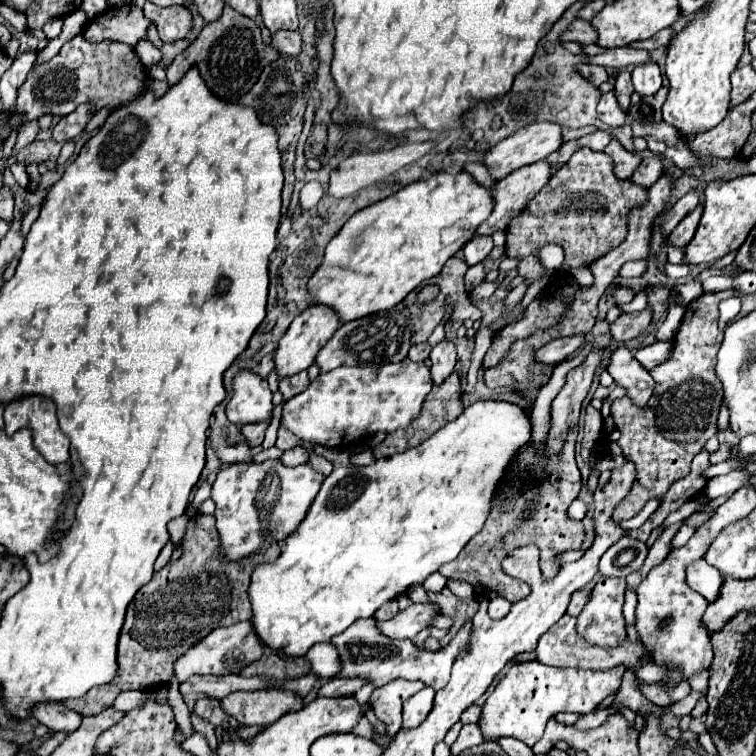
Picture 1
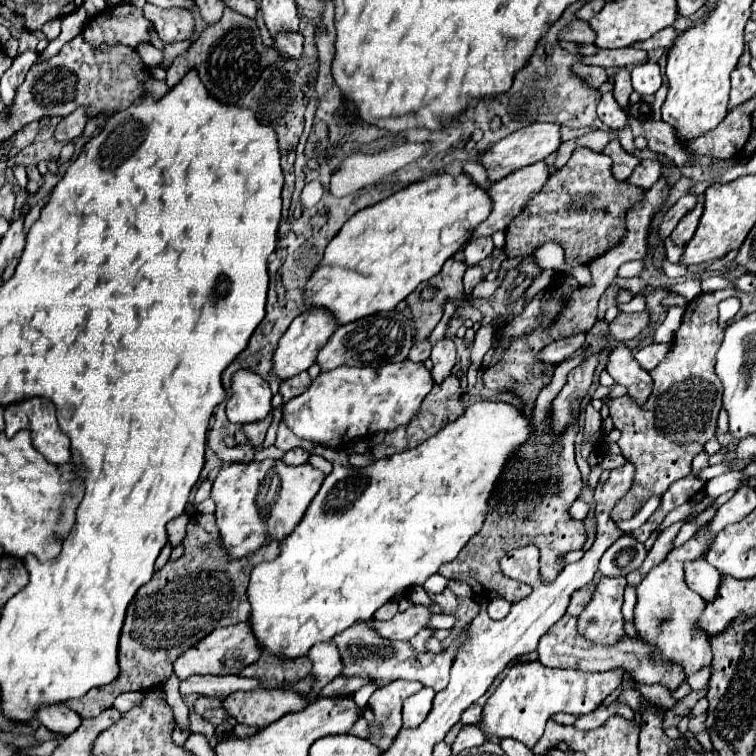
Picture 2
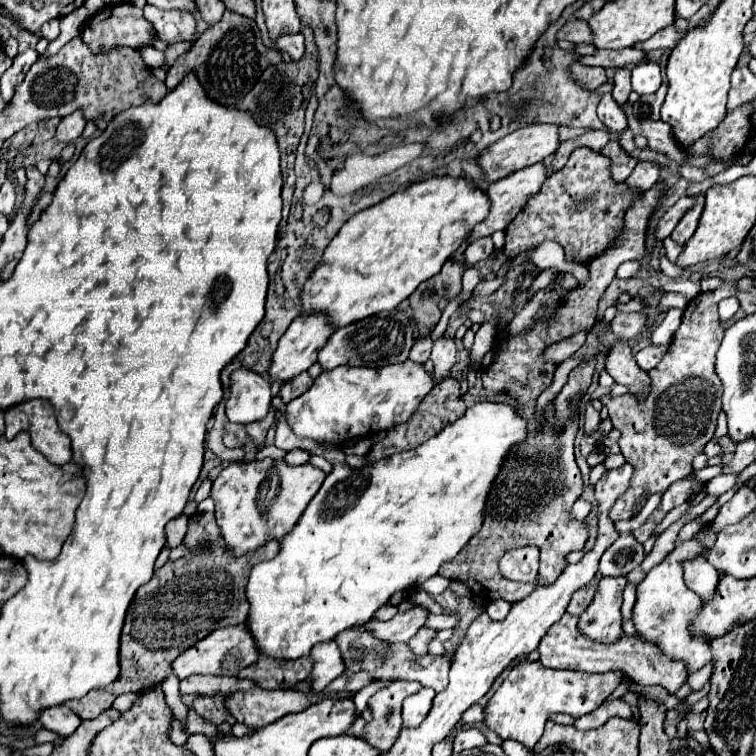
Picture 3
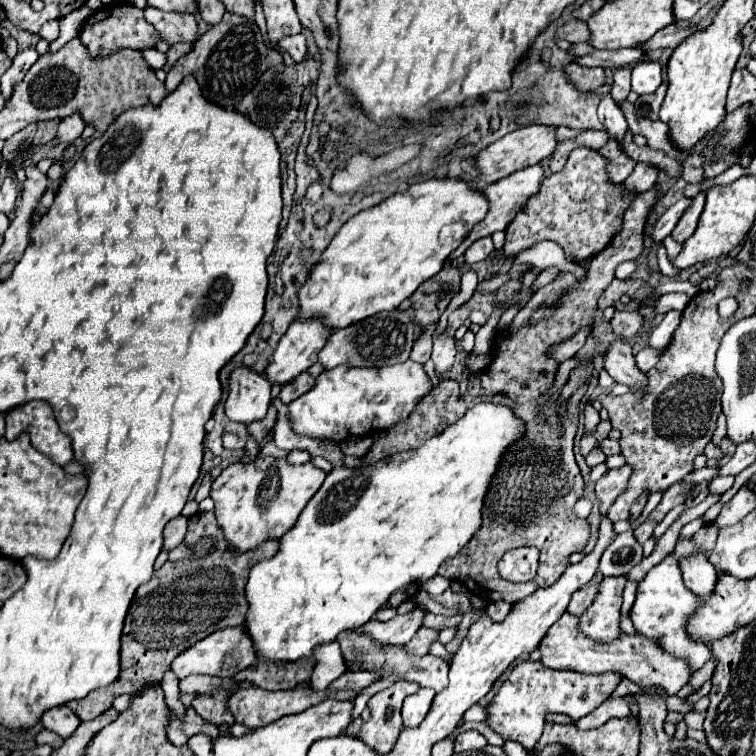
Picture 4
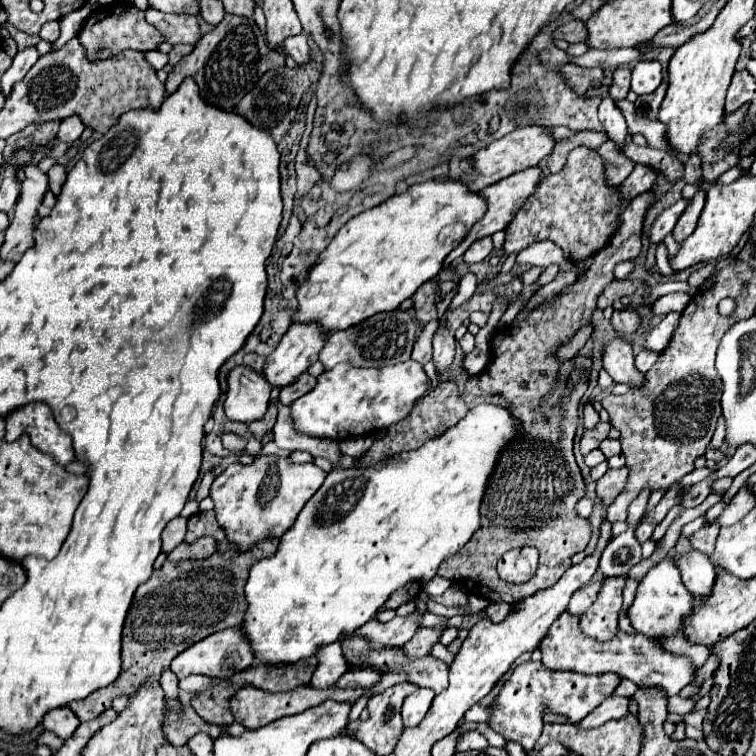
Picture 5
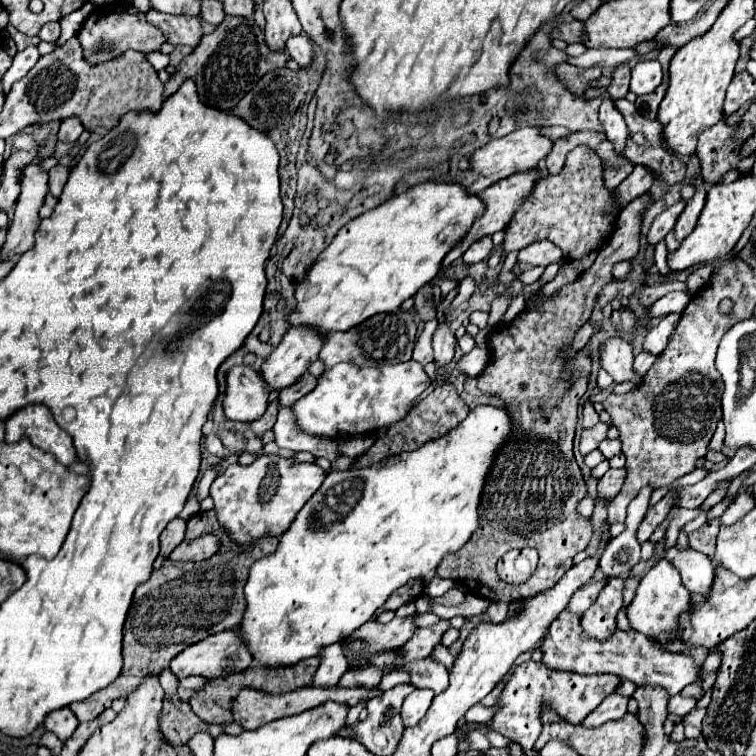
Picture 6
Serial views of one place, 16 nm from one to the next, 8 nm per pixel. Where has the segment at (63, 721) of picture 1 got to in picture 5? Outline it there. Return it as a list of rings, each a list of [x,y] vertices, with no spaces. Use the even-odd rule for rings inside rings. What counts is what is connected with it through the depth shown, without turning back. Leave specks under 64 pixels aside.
[[[62,706],[62,708],[54,708],[54,710],[46,712],[42,724],[44,724],[46,730],[52,730],[62,740],[66,740],[66,738],[70,738],[74,734],[80,720],[74,716],[74,712],[68,706]]]

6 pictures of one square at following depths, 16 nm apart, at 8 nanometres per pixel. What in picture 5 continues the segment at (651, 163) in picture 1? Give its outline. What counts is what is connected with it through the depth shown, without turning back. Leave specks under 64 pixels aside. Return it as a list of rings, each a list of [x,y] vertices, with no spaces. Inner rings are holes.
[[[636,164],[634,172],[620,184],[624,198],[634,198],[654,186],[658,172],[648,164]]]

